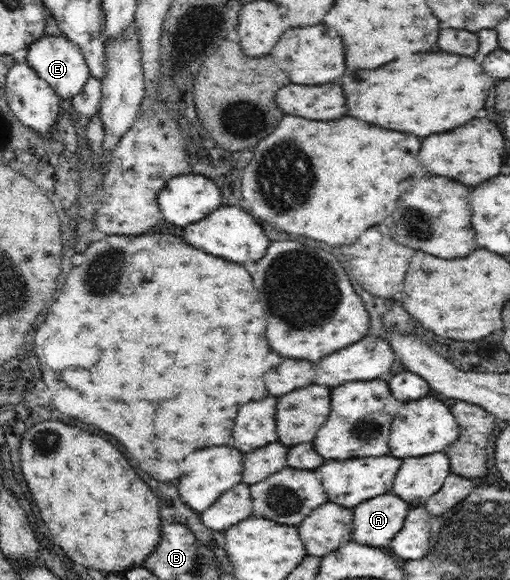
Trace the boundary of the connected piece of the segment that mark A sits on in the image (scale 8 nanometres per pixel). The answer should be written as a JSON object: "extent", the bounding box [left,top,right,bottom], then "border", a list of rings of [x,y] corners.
{"extent":[353,494,409,546],"border":[[[395,494],[371,498],[355,508],[353,538],[365,546],[387,546],[403,528],[409,504]]]}

